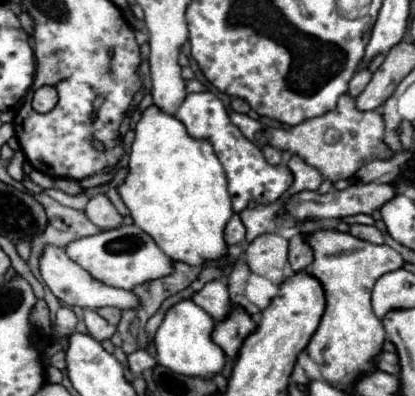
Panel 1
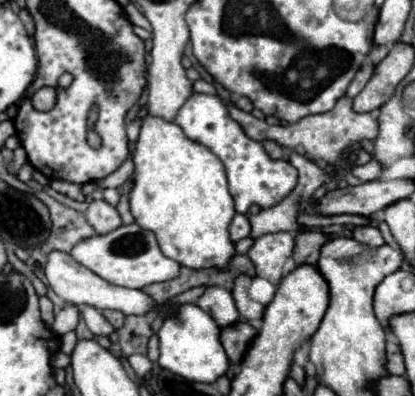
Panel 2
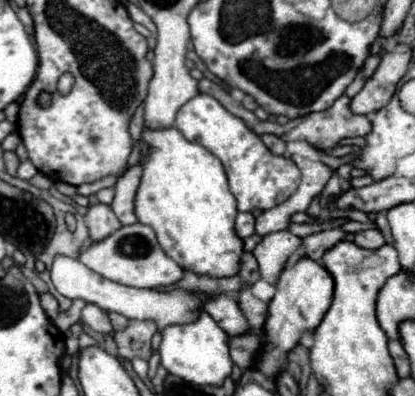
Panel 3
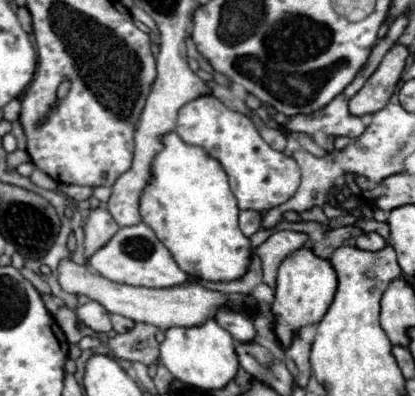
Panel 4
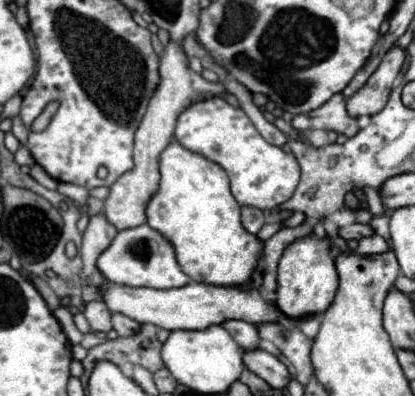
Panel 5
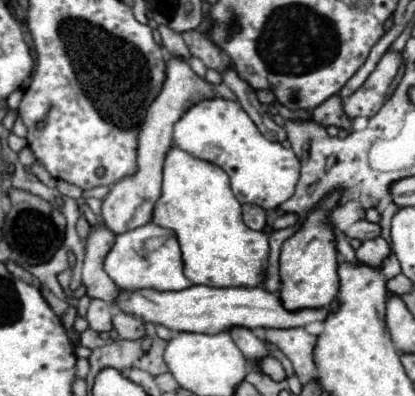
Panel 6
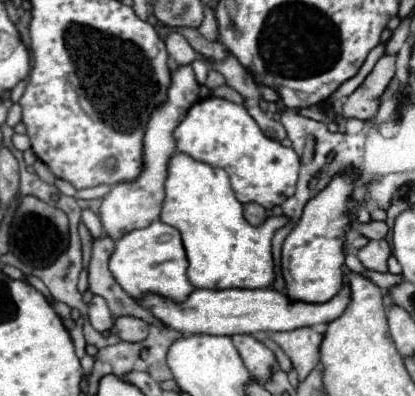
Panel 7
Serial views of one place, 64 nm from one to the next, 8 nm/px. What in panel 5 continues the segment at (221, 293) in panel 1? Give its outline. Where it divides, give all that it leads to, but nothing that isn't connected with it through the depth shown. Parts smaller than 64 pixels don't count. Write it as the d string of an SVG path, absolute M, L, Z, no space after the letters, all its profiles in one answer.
M226 320L222 326L230 332L230 336L238 342L238 346L240 346L242 350L260 348L260 346L258 346L260 338L258 338L256 326L248 324L248 322L242 322L242 320Z

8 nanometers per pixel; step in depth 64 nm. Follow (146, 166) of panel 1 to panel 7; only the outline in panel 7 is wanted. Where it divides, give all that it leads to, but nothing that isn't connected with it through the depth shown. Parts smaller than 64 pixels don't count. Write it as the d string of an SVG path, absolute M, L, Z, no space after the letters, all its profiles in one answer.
M182 152L170 158L166 178L166 200L160 220L182 232L188 254L188 280L194 288L270 288L272 272L272 234L288 220L266 218L260 226L250 226L242 216L242 204L236 200L230 178L222 168L212 168Z

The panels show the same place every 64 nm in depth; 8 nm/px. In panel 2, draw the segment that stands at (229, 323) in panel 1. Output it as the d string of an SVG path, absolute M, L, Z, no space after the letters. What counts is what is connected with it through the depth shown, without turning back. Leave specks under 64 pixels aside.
M238 322L236 326L230 326L230 328L222 328L222 346L226 348L226 354L228 358L234 362L234 364L240 364L250 342L254 340L256 336L256 330L248 324L248 322Z

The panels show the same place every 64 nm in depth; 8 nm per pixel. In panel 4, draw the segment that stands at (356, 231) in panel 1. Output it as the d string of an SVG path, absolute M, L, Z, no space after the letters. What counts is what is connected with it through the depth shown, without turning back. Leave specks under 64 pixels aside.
M372 232L372 234L362 234L362 236L358 236L358 238L356 238L356 246L358 246L360 250L376 252L376 250L382 250L382 248L386 246L386 240L384 240L380 234Z

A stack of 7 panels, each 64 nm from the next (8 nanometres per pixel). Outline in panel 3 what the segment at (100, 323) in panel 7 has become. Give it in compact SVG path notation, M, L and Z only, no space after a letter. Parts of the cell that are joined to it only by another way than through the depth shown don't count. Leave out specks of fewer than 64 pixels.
M86 304L80 320L82 320L82 324L90 326L92 330L96 330L100 334L112 334L112 324L108 320L108 314L96 304Z

